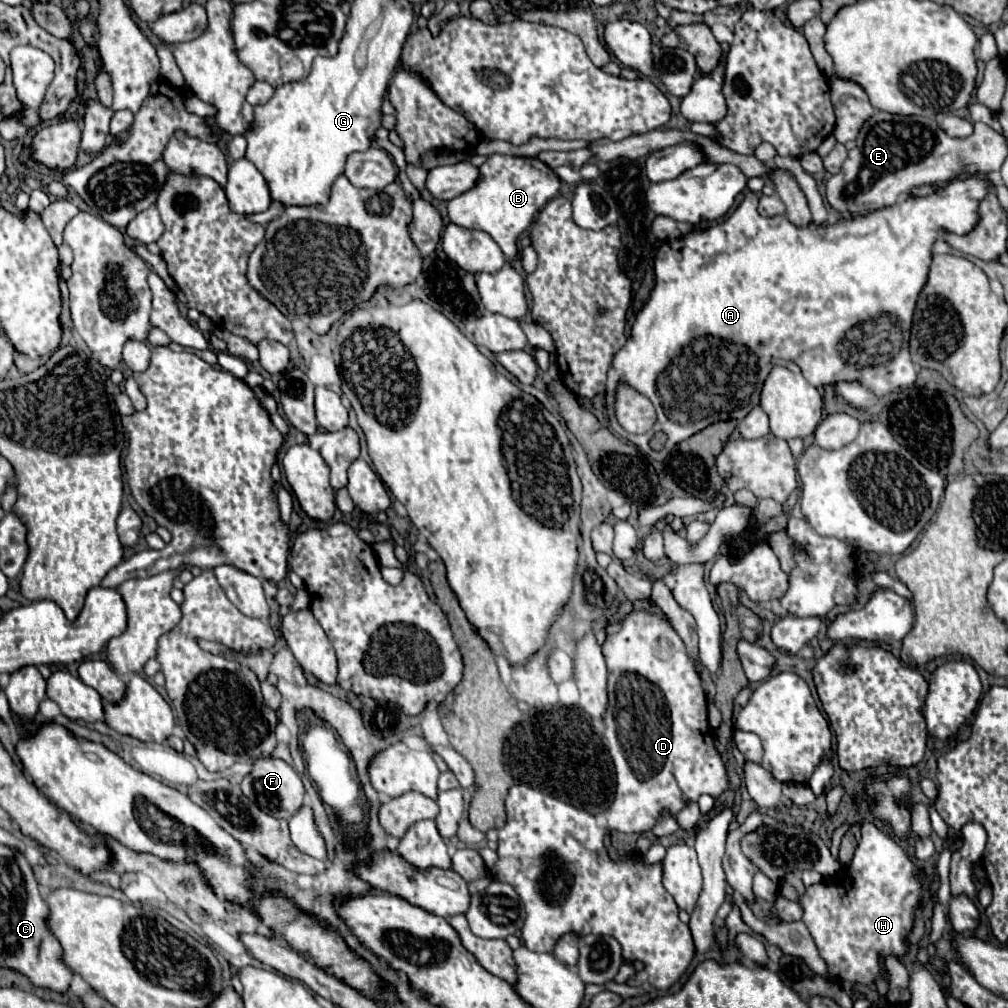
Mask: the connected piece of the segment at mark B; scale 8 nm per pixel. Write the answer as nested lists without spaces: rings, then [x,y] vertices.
[[[491,155],[487,159],[487,163],[483,163],[479,167],[481,171],[481,179],[479,183],[469,189],[469,193],[463,193],[455,199],[449,201],[449,219],[465,229],[479,229],[485,231],[493,237],[493,241],[501,247],[507,263],[519,259],[519,249],[517,249],[517,239],[523,231],[529,229],[529,225],[533,223],[535,215],[559,193],[561,181],[559,177],[553,173],[553,169],[549,169],[543,161],[539,161],[537,157],[511,157],[511,155]]]

